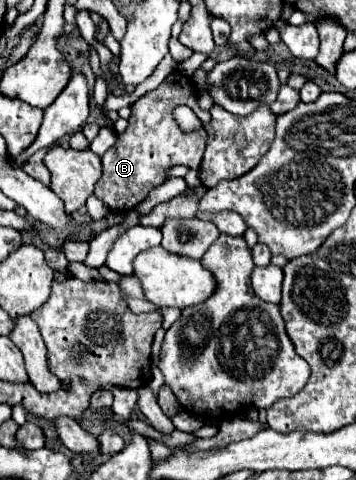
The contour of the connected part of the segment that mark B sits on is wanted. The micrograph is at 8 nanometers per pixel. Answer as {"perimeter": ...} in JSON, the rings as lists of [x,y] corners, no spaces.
{"perimeter":[[[173,71],[155,91],[145,93],[131,105],[129,127],[125,133],[117,135],[113,147],[101,157],[103,161],[103,175],[101,181],[95,185],[95,197],[99,197],[111,211],[129,211],[139,201],[147,197],[147,193],[165,181],[165,171],[173,165],[185,165],[189,169],[199,169],[203,153],[205,153],[205,139],[207,133],[203,127],[195,131],[181,131],[173,109],[179,105],[187,105],[195,111],[201,123],[209,123],[209,111],[203,111],[197,105],[197,87],[193,85],[191,77],[183,75],[181,71]]]}

